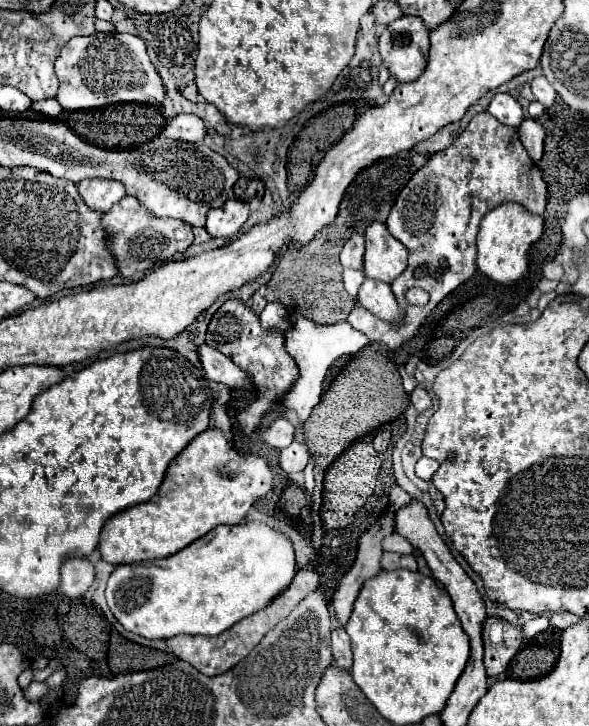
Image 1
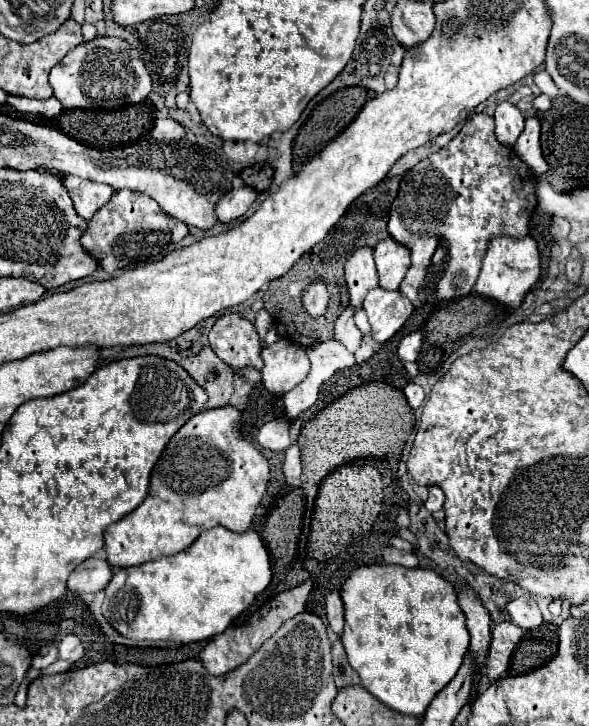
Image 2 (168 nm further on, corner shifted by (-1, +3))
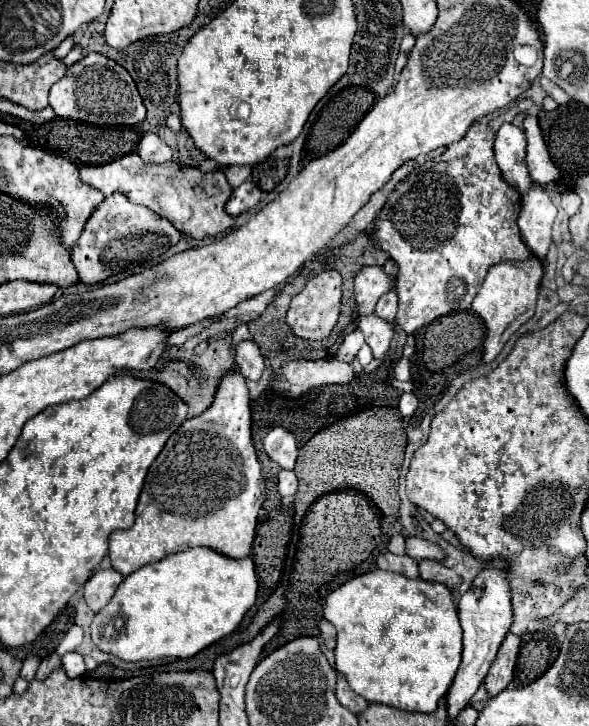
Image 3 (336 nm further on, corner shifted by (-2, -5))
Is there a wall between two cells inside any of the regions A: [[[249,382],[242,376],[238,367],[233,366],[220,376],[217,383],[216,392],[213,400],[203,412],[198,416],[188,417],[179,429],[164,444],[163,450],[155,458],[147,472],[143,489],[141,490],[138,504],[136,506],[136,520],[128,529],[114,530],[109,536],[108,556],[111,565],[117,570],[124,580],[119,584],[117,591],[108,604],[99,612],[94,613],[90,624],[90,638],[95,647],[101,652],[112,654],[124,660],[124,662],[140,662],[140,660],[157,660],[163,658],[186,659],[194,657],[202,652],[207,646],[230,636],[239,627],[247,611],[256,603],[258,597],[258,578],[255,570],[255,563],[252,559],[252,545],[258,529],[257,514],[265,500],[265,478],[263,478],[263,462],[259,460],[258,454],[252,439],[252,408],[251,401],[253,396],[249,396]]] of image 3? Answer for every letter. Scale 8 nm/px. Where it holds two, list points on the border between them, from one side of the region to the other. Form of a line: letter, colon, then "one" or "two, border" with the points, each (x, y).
A: two, border (251, 557), (228, 557), (208, 547), (191, 546), (157, 561), (146, 563), (124, 577)

